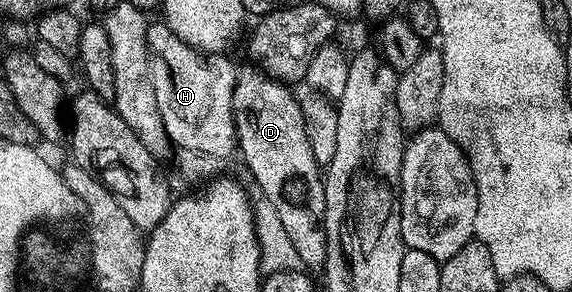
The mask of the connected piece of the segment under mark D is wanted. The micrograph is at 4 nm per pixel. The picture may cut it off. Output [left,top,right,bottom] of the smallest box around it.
[232,64,326,267]

